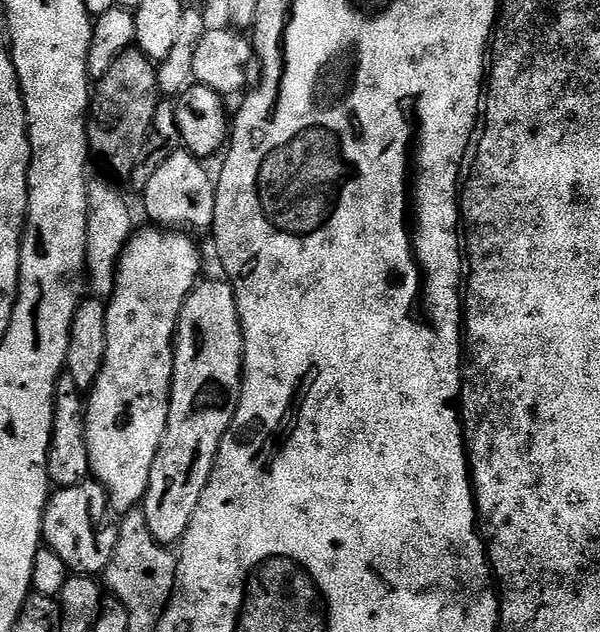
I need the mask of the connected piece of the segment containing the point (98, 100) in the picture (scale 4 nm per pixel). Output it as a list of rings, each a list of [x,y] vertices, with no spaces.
[[[130,49],[122,53],[115,61],[115,65],[111,65],[111,69],[107,69],[107,73],[103,73],[103,77],[96,80],[95,90],[91,95],[87,116],[90,152],[96,158],[98,155],[115,174],[132,176],[133,170],[141,164],[141,158],[145,155],[158,102],[159,88],[154,60],[147,58],[139,49]]]

